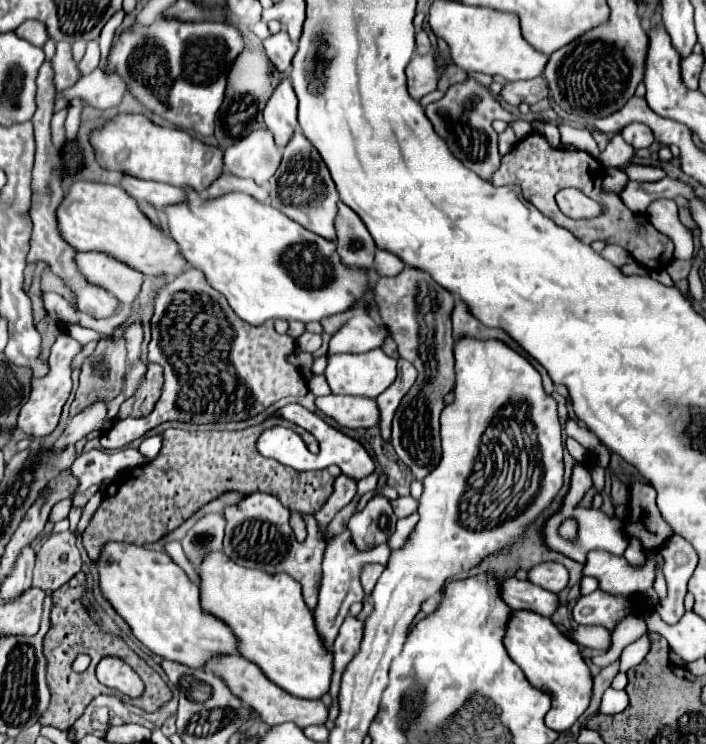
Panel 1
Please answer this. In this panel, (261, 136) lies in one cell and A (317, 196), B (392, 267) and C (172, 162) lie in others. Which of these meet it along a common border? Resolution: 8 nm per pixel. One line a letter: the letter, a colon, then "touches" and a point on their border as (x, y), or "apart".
A: touches (277, 167)
B: apart
C: touches (222, 160)

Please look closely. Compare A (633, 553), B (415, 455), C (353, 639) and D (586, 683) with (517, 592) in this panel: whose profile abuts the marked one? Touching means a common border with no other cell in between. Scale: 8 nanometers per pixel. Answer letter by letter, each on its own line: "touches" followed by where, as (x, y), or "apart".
A: apart
B: apart
C: apart
D: touches (532, 611)

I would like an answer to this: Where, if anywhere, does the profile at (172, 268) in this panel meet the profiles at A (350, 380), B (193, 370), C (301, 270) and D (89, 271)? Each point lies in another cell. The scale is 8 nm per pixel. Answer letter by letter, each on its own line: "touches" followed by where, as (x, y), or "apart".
A: apart
B: touches (180, 273)
C: touches (178, 248)
D: touches (115, 258)

